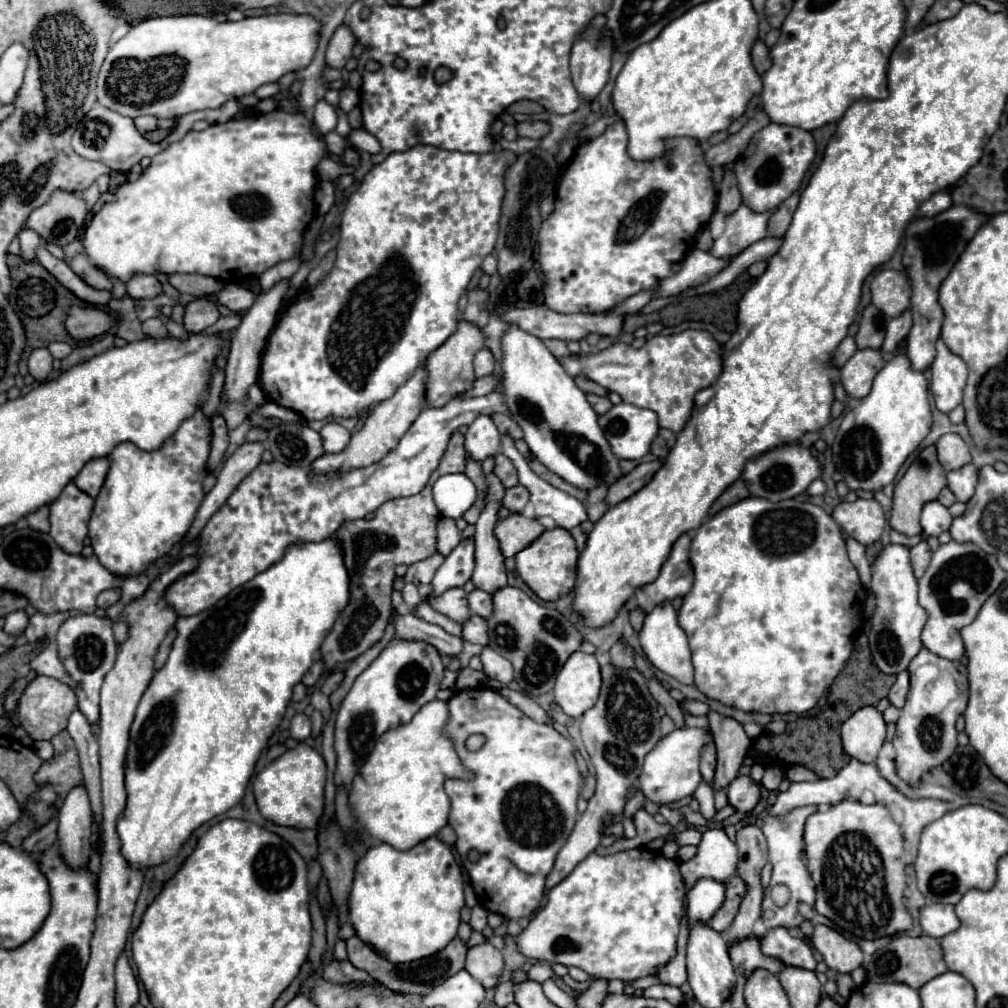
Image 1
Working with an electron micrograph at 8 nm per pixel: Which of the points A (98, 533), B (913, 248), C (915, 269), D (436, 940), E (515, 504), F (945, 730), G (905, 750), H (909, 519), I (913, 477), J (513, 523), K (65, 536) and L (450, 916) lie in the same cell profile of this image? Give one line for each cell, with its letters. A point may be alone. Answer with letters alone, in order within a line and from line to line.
A
B C
D L
E
F G
H I
J
K

